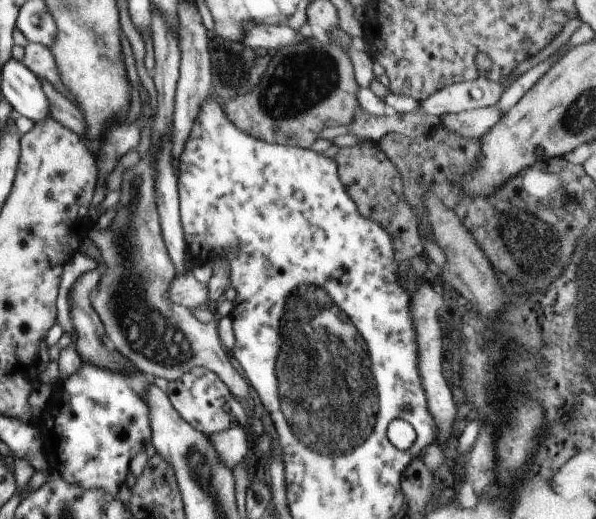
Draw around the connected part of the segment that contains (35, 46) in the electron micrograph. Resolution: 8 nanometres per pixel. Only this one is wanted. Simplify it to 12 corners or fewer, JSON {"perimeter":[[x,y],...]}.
{"perimeter":[[29,42],[22,62],[74,103],[48,47]]}

